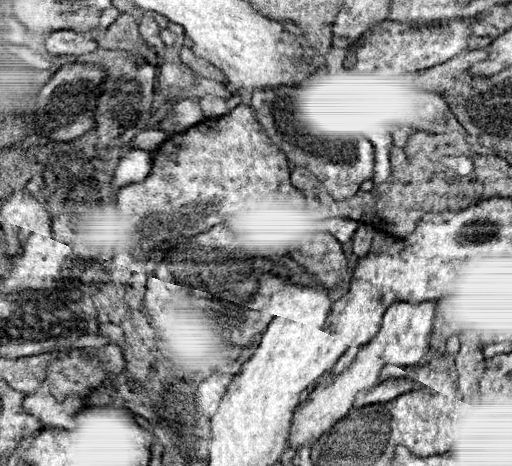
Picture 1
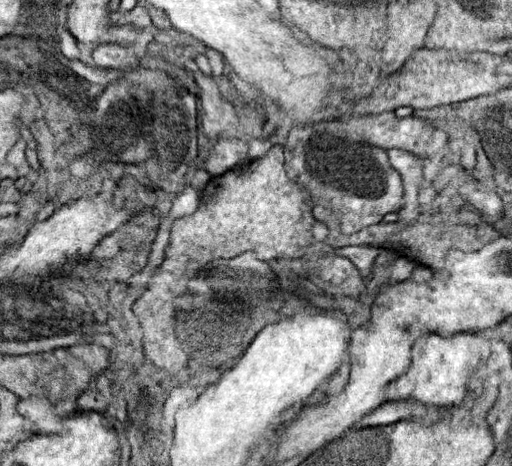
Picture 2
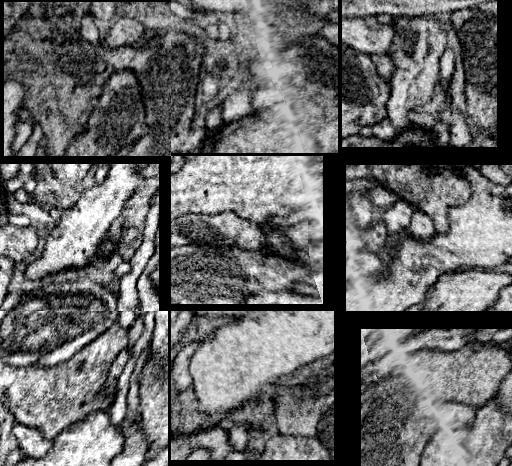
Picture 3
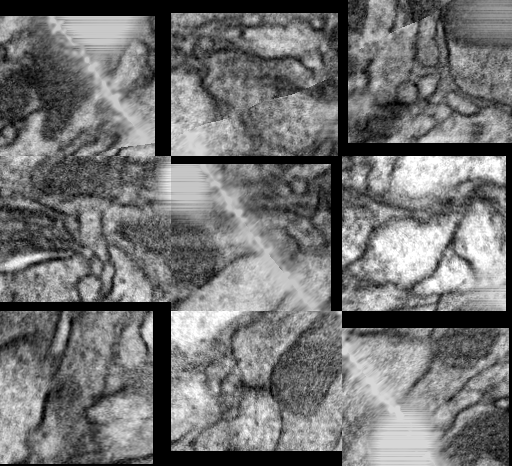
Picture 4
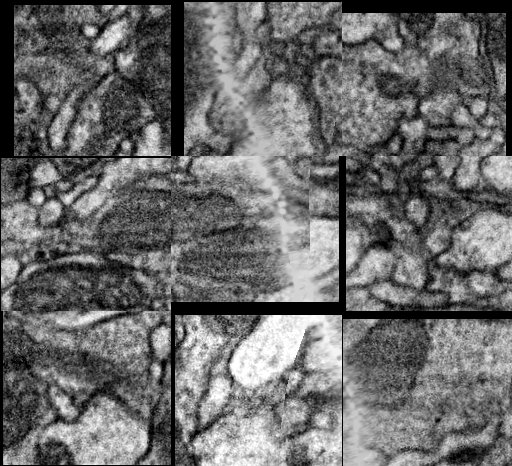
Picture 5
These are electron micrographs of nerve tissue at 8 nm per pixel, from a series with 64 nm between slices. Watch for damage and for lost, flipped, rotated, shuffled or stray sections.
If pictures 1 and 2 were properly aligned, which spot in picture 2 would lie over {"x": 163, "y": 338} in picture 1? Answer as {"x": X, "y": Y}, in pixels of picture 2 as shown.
{"x": 152, "y": 339}

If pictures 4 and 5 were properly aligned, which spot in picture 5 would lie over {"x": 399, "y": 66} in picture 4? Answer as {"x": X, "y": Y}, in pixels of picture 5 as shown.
{"x": 445, "y": 86}

